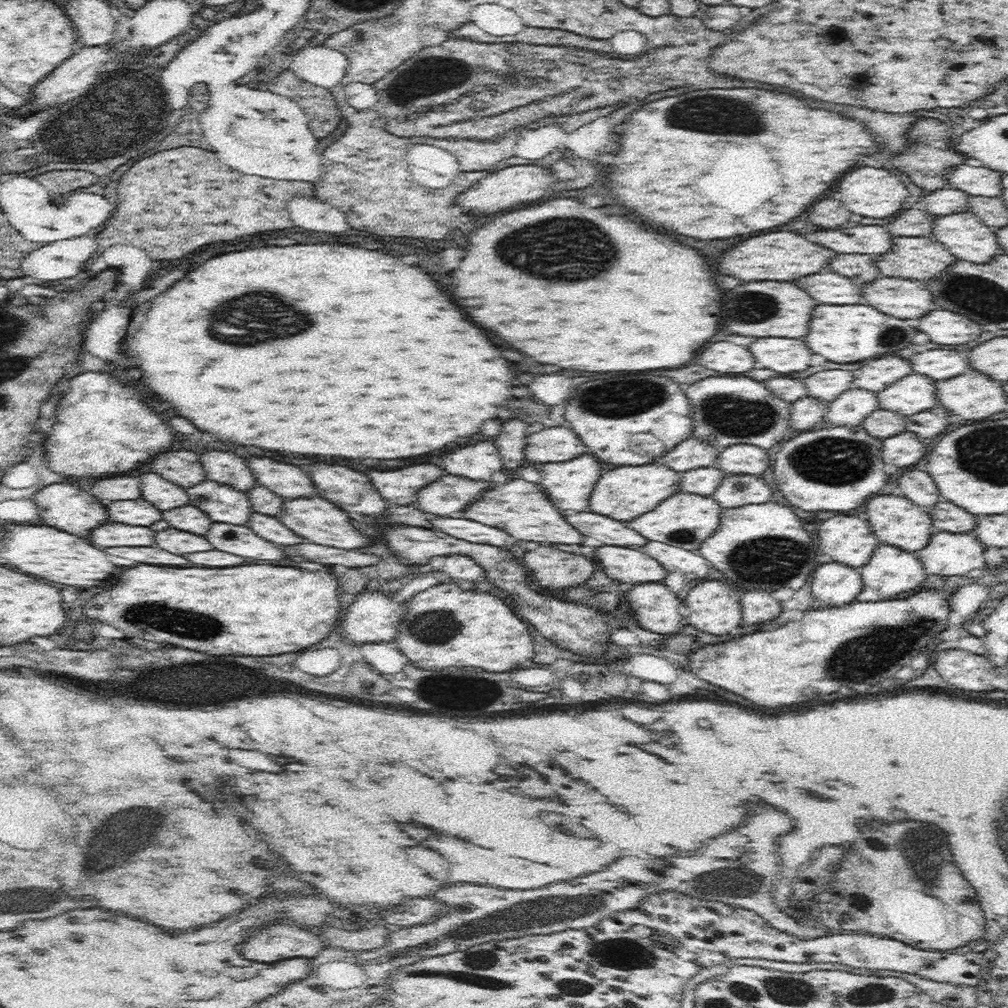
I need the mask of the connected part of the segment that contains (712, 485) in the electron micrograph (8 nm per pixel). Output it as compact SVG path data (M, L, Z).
M716 465L685 470L680 473L680 491L710 496L720 486L725 475Z

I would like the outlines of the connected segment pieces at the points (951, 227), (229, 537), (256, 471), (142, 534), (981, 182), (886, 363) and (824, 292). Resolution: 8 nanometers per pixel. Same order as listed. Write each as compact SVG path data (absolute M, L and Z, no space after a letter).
M962 211L934 219L931 233L941 242L956 259L967 260L976 264L986 264L994 255L1002 252L998 244L996 230L986 226L972 211Z
M212 524L210 532L206 534L210 544L222 552L232 552L244 558L252 560L280 560L278 548L256 536L250 528L246 526L236 526L236 524Z
M250 458L248 468L256 476L258 484L270 488L280 496L314 496L314 484L308 472L300 470L298 466L276 462L272 458Z
M103 524L92 530L92 536L88 540L92 540L94 548L98 550L108 547L134 547L134 546L152 546L154 544L154 532L146 526L130 526L130 524Z
M965 163L950 167L947 184L973 196L995 197L1001 195L1002 172L984 166L974 167Z
M884 355L877 359L866 359L862 366L854 371L855 380L852 382L851 388L862 388L877 393L894 382L898 382L908 373L912 373L911 363L909 360L903 359L902 356Z
M818 272L794 282L805 289L816 304L858 304L862 298L861 286L837 272Z

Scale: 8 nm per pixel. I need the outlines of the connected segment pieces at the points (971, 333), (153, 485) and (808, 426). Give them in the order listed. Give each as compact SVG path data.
M932 309L920 319L918 331L925 333L932 343L939 345L960 345L976 340L984 334L977 322L957 312L946 309Z
M154 472L140 476L140 490L141 497L162 512L188 504L188 494L184 488L164 480L160 474Z
M808 395L799 398L790 406L790 429L796 432L812 431L823 421L826 406L826 403Z

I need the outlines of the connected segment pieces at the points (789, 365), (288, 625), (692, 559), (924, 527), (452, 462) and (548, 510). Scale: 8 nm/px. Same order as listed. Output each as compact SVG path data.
M760 337L748 348L756 358L754 368L770 368L781 375L805 371L810 366L810 357L813 354L804 337L796 340Z
M138 564L136 568L124 570L115 586L91 597L84 604L84 614L91 618L94 626L97 620L116 626L128 639L164 642L216 656L274 656L305 650L328 638L334 627L340 623L342 610L338 597L338 581L330 570L306 572L300 568L272 564L234 568L172 568Z
M648 541L641 550L658 561L666 569L666 574L678 571L684 574L686 580L703 580L713 567L698 551L689 551L664 542Z
M897 491L891 494L875 495L866 502L865 512L868 514L870 530L878 538L878 544L889 544L906 551L919 551L928 544L934 531L928 509L922 509L912 504L906 496Z
M478 442L442 456L446 474L470 480L490 481L492 474L502 470L502 457L494 442Z
M510 479L505 485L491 486L482 494L482 498L478 498L462 510L462 518L504 530L509 536L514 536L520 544L530 540L551 545L581 545L582 542L582 533L564 519L564 515L548 499L542 486L524 479Z

